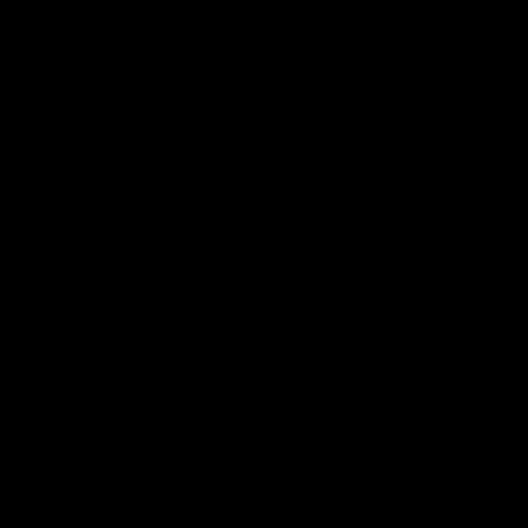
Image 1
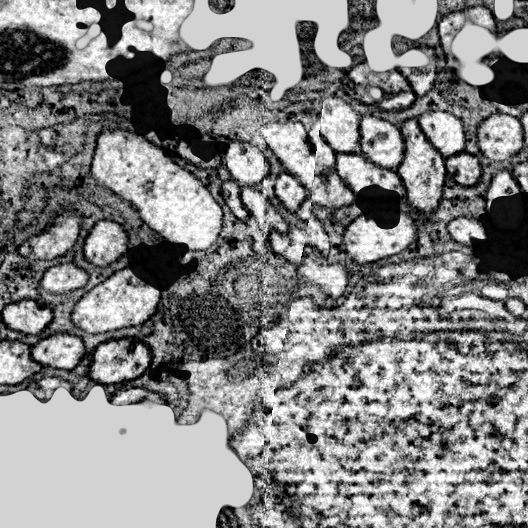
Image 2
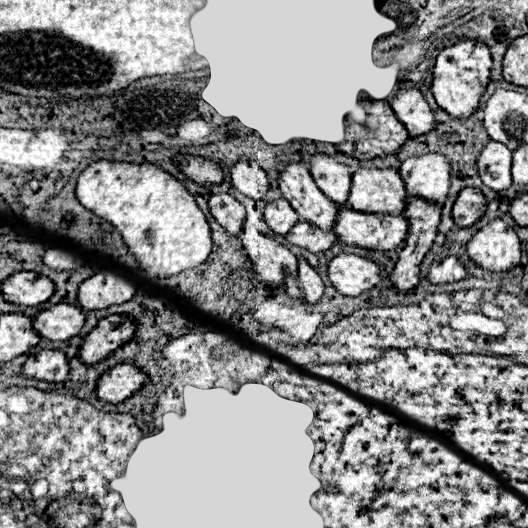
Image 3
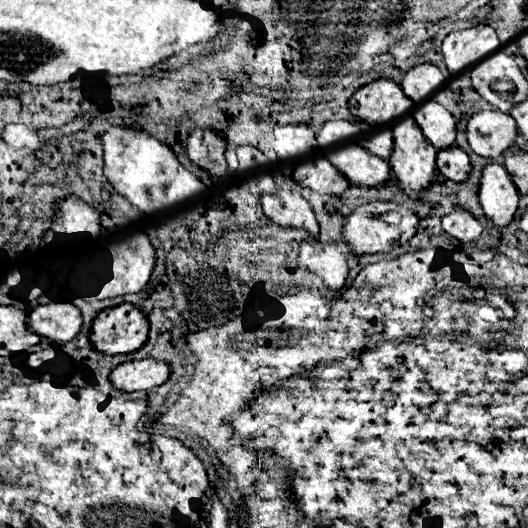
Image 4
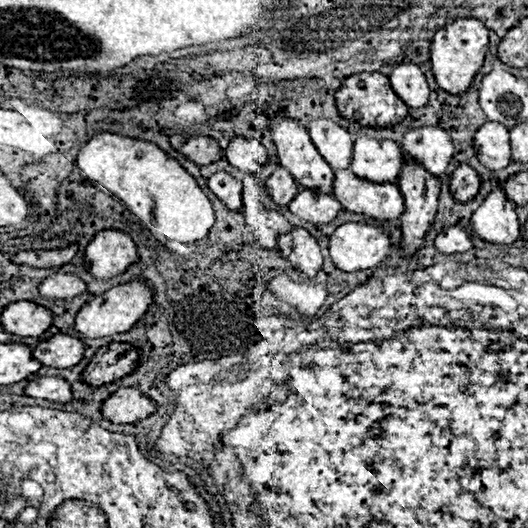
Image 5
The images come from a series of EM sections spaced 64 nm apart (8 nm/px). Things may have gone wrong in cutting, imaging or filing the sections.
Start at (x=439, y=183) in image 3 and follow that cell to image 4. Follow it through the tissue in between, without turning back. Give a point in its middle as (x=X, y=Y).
(x=437, y=123)

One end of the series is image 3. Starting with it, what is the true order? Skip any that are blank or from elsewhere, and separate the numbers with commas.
3, 5, 2, 4

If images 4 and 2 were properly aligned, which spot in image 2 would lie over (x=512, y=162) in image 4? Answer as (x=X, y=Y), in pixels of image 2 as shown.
(x=518, y=162)

